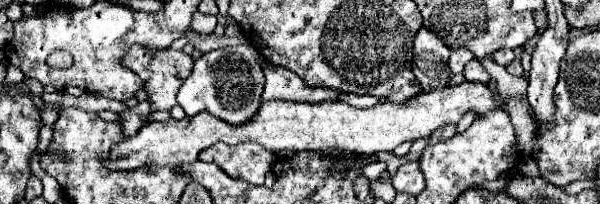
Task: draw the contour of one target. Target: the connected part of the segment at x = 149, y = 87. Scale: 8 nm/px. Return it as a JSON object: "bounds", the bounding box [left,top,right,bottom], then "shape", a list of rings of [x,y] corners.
{"bounds":[122,46,192,112],"shape":[[[132,46],[124,58],[122,64],[126,68],[130,68],[132,72],[136,72],[142,80],[144,80],[144,90],[148,92],[148,100],[150,100],[150,108],[152,112],[156,110],[170,110],[174,108],[176,102],[176,94],[180,84],[190,76],[192,72],[192,58],[188,54],[184,54],[182,50],[172,50],[172,48],[164,48],[160,52],[148,52],[148,48],[144,46]]]}

